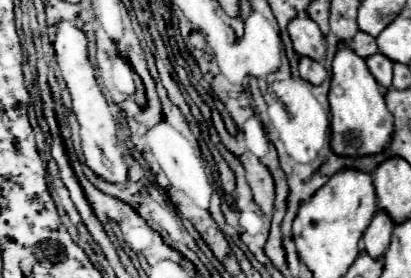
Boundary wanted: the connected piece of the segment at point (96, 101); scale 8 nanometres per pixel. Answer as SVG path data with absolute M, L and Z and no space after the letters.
M62 20L58 24L54 50L56 50L56 60L60 64L60 70L62 70L62 78L72 96L72 112L76 114L78 124L80 124L84 160L98 176L122 186L126 182L128 166L118 148L116 120L112 118L112 114L108 110L108 102L104 100L104 94L100 92L100 86L94 76L94 66L88 60L88 44L86 44L84 32L80 28L76 28L76 24L72 24L70 20Z

